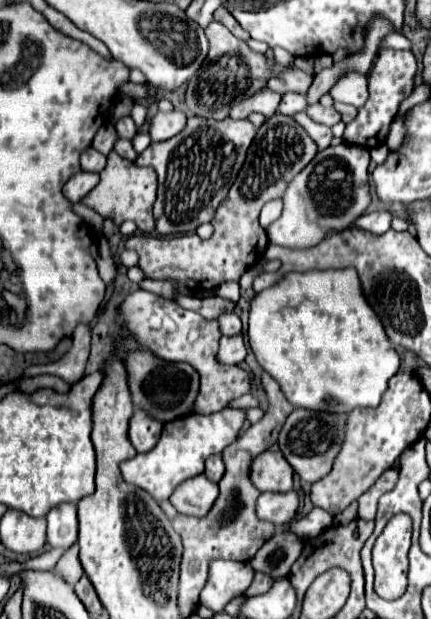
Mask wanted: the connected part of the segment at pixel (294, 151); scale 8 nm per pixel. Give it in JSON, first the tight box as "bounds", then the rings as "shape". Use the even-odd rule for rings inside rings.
{"bounds":[127,113,317,291],"shape":[[[277,113],[277,115],[269,117],[263,127],[259,127],[259,131],[255,135],[255,143],[251,145],[251,151],[247,153],[247,161],[245,161],[237,181],[233,183],[227,199],[219,205],[219,209],[214,215],[212,220],[214,233],[211,239],[203,241],[197,235],[183,235],[183,237],[175,237],[175,239],[163,239],[163,237],[157,239],[151,235],[133,235],[127,241],[127,249],[133,249],[139,253],[139,257],[141,257],[139,265],[149,279],[175,279],[175,281],[187,285],[189,291],[211,291],[211,289],[217,289],[225,281],[239,281],[239,277],[245,273],[247,265],[253,267],[261,259],[261,251],[263,251],[261,247],[265,245],[265,249],[267,249],[267,243],[269,243],[265,229],[259,225],[261,207],[271,199],[283,197],[291,179],[299,171],[303,171],[303,167],[307,167],[307,163],[311,163],[311,159],[315,155],[317,155],[317,145],[303,131],[303,127],[299,127],[299,123],[295,123],[293,117]]]}

